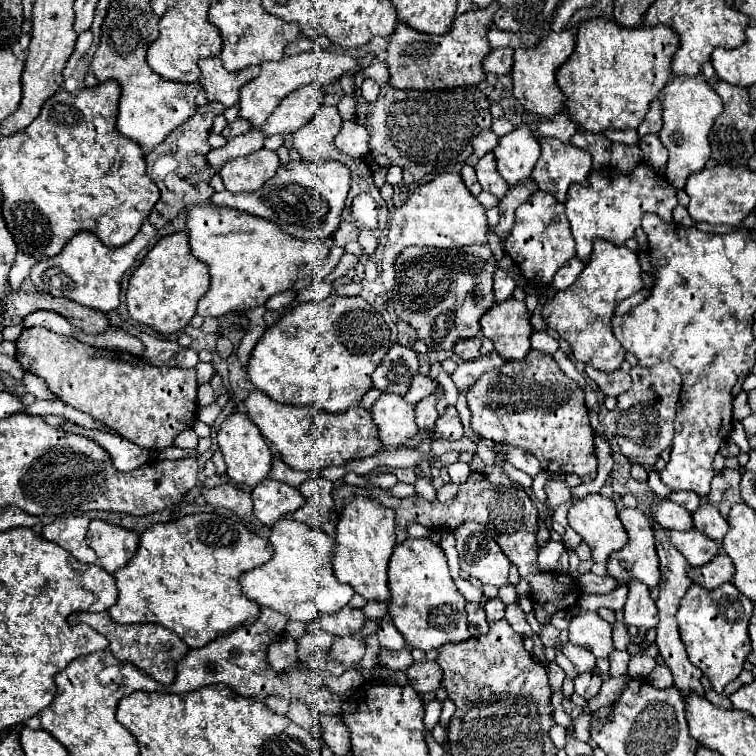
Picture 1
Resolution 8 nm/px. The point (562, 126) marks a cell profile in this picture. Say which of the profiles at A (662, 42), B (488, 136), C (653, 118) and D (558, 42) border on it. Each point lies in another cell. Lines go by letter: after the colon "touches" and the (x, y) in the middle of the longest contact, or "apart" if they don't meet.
A: touches (570, 119)
B: apart
C: apart
D: touches (553, 114)

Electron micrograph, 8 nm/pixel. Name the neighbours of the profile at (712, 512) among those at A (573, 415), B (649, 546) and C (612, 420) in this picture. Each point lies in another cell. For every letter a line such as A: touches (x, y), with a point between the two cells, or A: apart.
A: apart
B: apart
C: apart

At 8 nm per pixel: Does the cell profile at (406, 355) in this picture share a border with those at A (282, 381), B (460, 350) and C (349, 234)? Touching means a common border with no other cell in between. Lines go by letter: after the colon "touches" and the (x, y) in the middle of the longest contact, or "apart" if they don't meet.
A: touches (378, 365)
B: apart
C: apart

